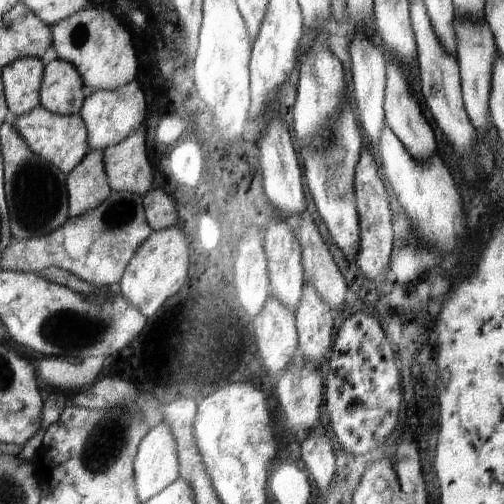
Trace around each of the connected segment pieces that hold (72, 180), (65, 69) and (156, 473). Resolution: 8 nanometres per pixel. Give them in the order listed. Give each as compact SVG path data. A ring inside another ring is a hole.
M90 150L68 175L69 216L77 217L100 206L112 192L105 166L104 150Z
M57 58L46 65L42 81L42 107L59 115L80 114L85 102L81 73L69 62Z
M162 421L140 444L136 458L137 491L141 502L150 501L161 490L179 478L179 458L172 429L168 421Z

